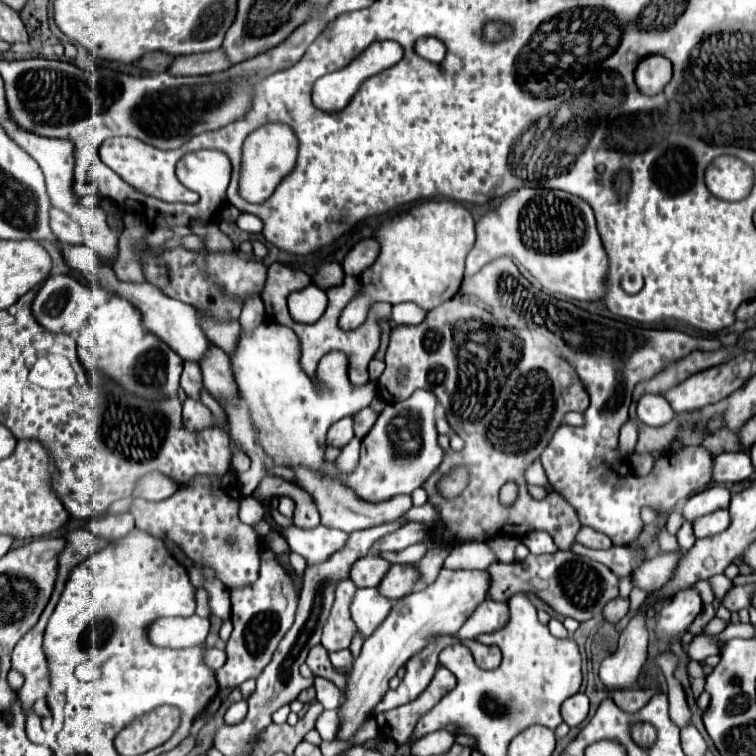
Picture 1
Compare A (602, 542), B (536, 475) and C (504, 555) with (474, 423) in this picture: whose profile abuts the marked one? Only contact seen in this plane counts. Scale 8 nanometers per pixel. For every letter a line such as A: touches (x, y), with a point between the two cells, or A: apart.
A: touches (577, 533)
B: touches (526, 470)
C: touches (503, 535)

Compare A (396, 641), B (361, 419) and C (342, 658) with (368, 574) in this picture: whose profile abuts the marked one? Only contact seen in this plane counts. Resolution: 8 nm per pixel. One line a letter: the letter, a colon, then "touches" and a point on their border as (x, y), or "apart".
A: apart
B: apart
C: apart

